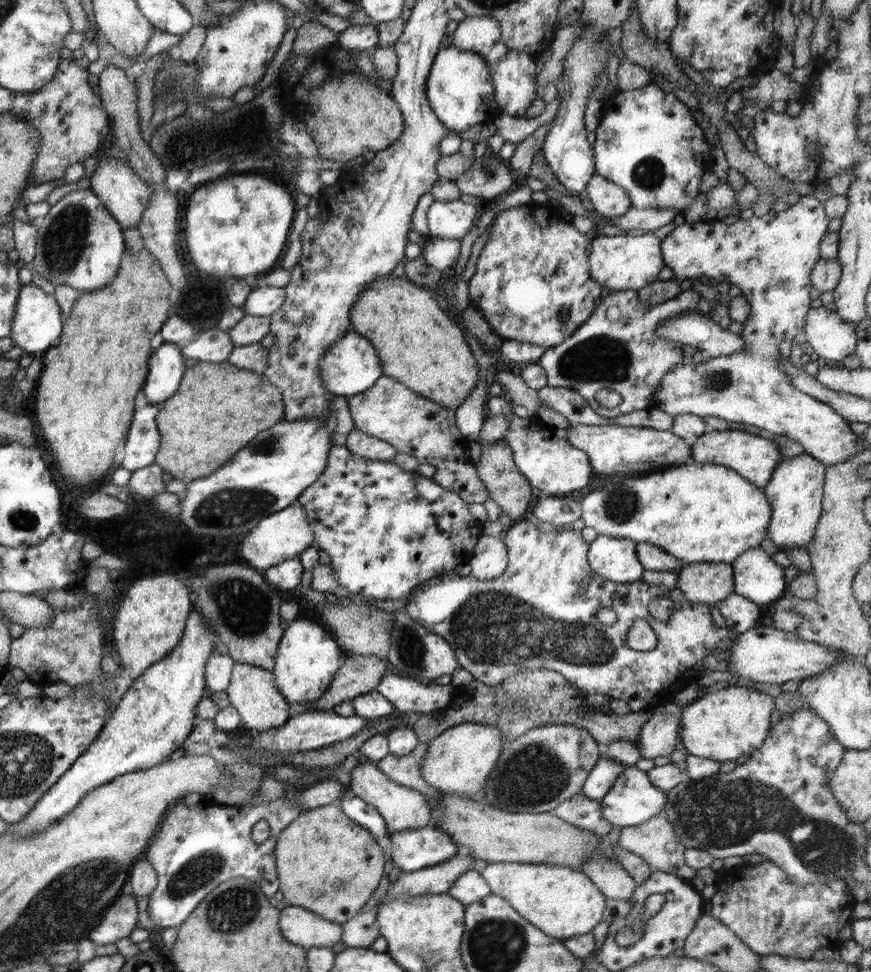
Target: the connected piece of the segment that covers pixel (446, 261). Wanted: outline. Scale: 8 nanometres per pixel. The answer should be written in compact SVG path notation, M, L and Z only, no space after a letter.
M433 237L424 246L424 258L430 268L444 274L444 270L454 267L460 256L461 239Z

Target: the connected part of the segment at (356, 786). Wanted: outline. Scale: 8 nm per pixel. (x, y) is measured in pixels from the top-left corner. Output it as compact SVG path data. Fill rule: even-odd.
M363 758L350 770L349 795L361 798L364 802L371 804L383 817L394 831L406 829L417 829L425 826L435 826L431 818L431 810L428 799L421 792L406 788L384 774L377 767L375 761Z

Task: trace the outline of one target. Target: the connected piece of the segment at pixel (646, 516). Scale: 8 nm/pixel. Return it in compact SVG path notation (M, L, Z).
M689 462L670 466L660 473L648 476L624 478L622 486L612 490L602 488L586 494L580 500L581 518L587 528L594 528L598 535L605 535L638 544L650 544L666 550L683 565L694 563L734 562L738 556L750 549L760 547L768 537L768 524L772 508L761 488L754 486L730 468L716 464Z

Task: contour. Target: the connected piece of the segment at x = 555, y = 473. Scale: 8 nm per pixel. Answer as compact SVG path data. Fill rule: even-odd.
M488 396L486 406L491 415L506 415L510 419L508 432L504 438L513 450L514 463L528 483L546 496L563 497L564 494L584 488L594 472L590 459L583 450L579 450L566 440L566 430L546 426L534 416L518 417L505 396Z

